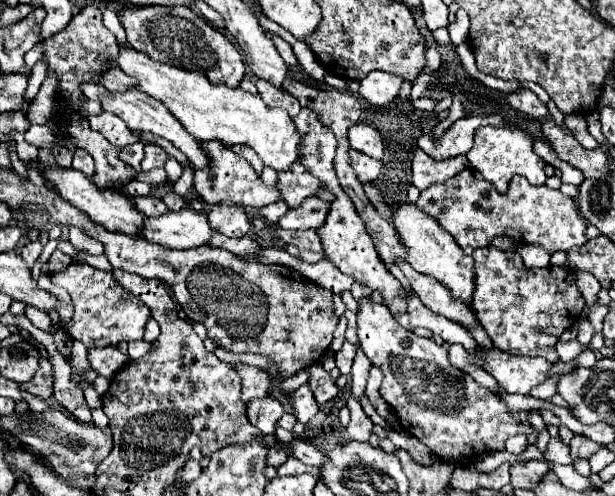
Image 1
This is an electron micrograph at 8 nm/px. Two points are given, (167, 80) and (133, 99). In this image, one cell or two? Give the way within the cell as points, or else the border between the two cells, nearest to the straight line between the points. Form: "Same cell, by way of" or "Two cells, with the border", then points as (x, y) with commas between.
Two cells, with the border (135, 89), (140, 89), (164, 104), (172, 113), (172, 116), (175, 116), (176, 120), (180, 121), (184, 130), (199, 141)

